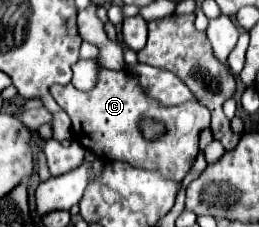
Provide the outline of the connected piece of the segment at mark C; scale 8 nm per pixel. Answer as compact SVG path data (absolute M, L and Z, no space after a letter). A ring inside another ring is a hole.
M98 71L98 83L90 91L80 91L72 83L50 87L50 95L72 119L74 139L88 151L92 151L102 161L124 161L132 167L160 167L162 175L182 181L184 175L196 161L198 155L198 135L210 127L210 111L194 101L182 107L158 107L142 95L142 87L128 71ZM154 119L166 127L166 135L156 139L146 139L142 135L142 121Z

